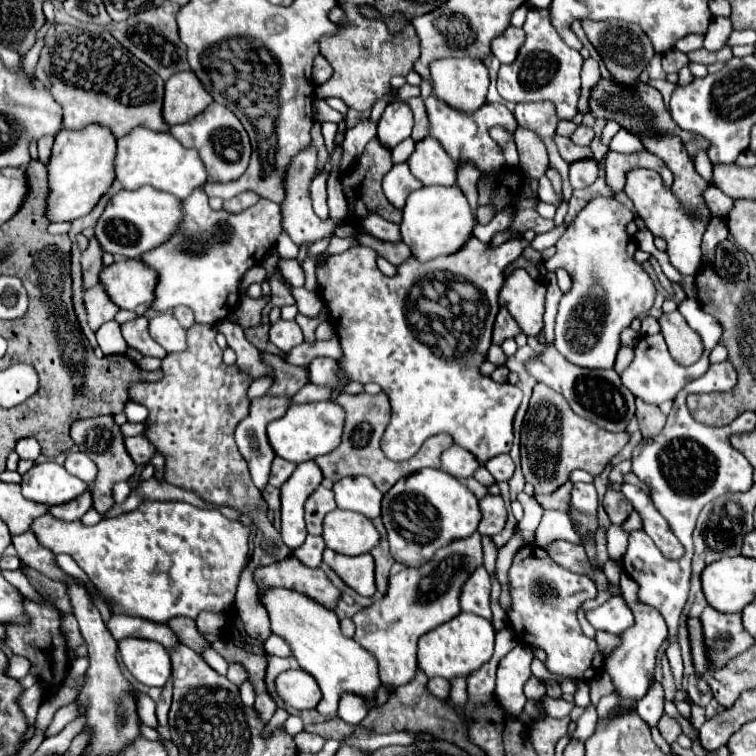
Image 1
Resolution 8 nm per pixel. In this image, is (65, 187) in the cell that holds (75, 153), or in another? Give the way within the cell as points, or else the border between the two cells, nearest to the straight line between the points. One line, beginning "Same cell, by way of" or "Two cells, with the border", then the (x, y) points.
Same cell, by way of (78, 170)

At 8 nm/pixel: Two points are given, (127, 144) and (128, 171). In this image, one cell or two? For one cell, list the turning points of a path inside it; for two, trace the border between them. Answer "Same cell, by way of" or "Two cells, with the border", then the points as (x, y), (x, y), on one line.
Same cell, by way of (133, 157)

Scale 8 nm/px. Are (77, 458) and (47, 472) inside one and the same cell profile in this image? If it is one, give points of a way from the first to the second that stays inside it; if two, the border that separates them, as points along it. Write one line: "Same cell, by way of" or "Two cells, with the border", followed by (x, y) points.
Two cells, with the border (63, 465), (66, 468), (66, 471), (70, 473), (70, 475), (75, 475), (76, 477), (78, 477), (78, 479), (85, 481), (90, 487)

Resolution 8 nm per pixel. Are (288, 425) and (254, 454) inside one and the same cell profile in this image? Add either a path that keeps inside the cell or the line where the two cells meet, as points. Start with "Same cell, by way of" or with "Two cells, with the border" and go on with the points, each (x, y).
Two cells, with the border (277, 456), (272, 447), (270, 447), (266, 429), (274, 419), (283, 417), (293, 404)

